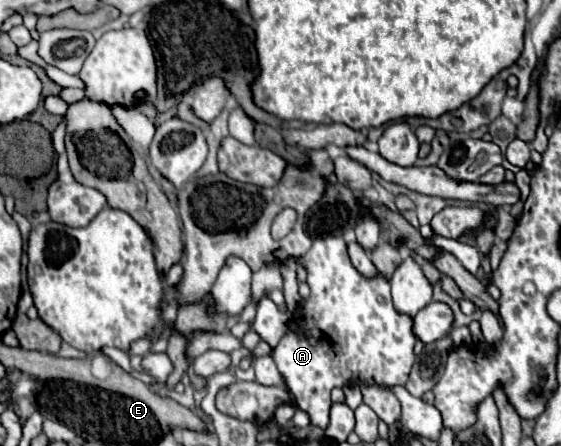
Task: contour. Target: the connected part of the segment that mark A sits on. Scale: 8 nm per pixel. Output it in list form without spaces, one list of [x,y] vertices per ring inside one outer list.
[[[323,235],[315,237],[311,249],[301,257],[301,263],[305,263],[305,269],[309,273],[309,289],[311,297],[301,307],[301,317],[297,319],[297,325],[291,325],[285,337],[273,347],[273,361],[277,363],[285,385],[309,419],[311,425],[325,429],[329,425],[329,407],[331,407],[331,389],[343,387],[347,383],[369,383],[369,385],[405,385],[409,371],[413,367],[415,355],[413,345],[417,343],[413,331],[411,331],[411,317],[401,315],[393,309],[391,301],[391,287],[389,281],[383,277],[365,279],[359,275],[359,271],[351,265],[347,243],[338,235]]]

